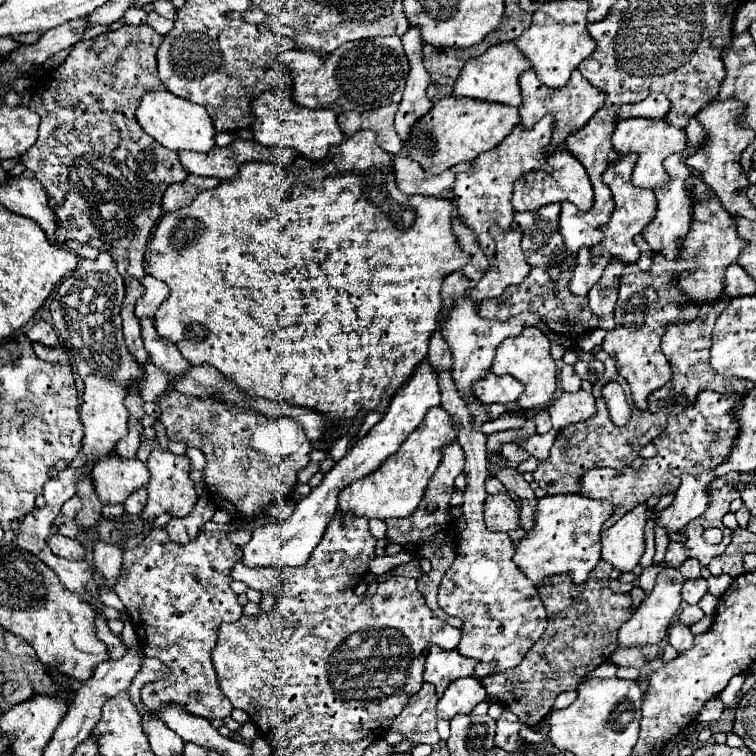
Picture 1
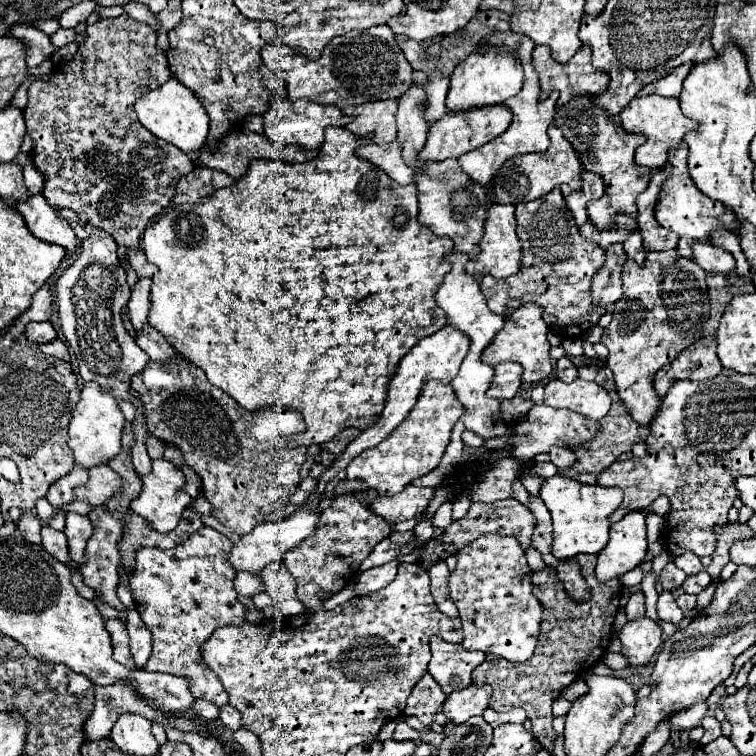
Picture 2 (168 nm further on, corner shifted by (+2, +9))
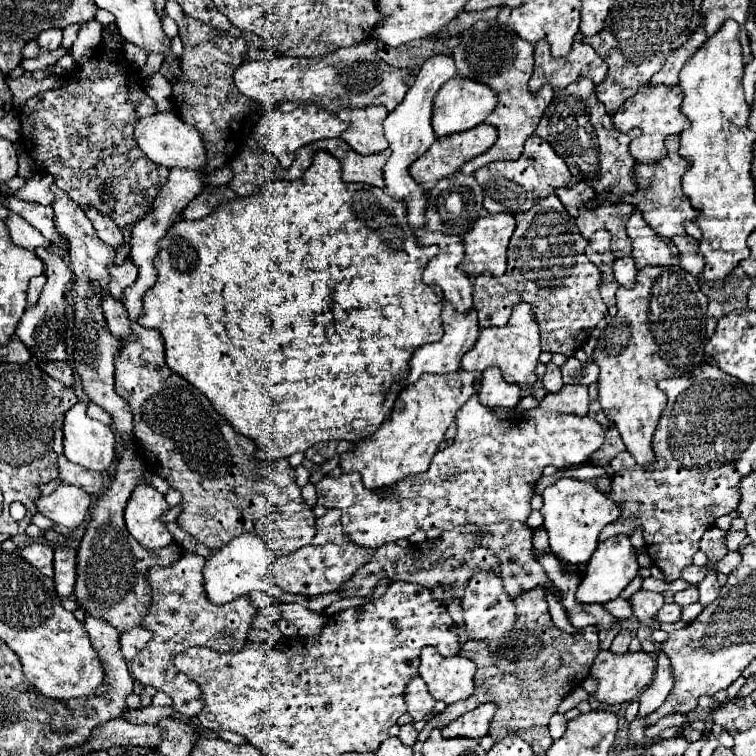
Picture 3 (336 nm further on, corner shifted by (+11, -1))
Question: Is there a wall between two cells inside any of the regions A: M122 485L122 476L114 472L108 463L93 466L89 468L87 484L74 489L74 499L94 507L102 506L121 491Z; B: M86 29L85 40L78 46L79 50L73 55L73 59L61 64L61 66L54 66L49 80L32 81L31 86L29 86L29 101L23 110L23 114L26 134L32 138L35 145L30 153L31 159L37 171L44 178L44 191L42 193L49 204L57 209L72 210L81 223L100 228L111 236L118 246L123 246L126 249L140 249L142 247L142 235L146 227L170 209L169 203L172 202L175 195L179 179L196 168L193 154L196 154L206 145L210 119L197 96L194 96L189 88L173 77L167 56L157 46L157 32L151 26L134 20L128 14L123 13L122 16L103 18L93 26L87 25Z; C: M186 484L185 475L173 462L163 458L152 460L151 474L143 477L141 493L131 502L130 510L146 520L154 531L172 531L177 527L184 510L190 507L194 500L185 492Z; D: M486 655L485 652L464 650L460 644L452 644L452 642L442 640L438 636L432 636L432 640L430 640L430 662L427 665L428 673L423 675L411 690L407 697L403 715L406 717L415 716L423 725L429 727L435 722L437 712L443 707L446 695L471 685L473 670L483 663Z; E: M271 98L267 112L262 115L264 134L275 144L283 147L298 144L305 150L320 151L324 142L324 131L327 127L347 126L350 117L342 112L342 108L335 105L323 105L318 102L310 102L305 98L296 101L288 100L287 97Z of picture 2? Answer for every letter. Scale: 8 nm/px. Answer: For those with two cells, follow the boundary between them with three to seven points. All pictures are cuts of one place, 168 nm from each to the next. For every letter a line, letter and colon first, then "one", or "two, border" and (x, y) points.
A: one
B: two, border (172, 77), (141, 95), (134, 102), (134, 112), (138, 121), (155, 135), (192, 154)
C: one
D: two, border (428, 672), (437, 684), (445, 695)
E: one

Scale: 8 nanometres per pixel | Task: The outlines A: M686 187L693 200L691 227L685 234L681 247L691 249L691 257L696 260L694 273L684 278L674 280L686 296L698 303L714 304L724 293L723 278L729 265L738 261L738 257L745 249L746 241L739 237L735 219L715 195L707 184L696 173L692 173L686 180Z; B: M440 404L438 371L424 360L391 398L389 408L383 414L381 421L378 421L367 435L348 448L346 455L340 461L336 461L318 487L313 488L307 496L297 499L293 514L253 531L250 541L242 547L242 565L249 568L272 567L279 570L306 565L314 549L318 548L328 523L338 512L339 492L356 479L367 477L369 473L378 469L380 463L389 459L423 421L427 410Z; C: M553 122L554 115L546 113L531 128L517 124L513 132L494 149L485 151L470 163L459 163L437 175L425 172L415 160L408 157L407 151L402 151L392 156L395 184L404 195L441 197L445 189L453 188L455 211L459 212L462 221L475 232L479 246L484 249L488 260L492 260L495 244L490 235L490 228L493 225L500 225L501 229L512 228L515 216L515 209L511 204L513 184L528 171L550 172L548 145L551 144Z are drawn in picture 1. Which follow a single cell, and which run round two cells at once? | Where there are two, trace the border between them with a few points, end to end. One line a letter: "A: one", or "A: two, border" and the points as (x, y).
A: one
B: one
C: two, border (470, 163), (470, 167), (467, 170), (462, 170), (454, 178), (453, 187)

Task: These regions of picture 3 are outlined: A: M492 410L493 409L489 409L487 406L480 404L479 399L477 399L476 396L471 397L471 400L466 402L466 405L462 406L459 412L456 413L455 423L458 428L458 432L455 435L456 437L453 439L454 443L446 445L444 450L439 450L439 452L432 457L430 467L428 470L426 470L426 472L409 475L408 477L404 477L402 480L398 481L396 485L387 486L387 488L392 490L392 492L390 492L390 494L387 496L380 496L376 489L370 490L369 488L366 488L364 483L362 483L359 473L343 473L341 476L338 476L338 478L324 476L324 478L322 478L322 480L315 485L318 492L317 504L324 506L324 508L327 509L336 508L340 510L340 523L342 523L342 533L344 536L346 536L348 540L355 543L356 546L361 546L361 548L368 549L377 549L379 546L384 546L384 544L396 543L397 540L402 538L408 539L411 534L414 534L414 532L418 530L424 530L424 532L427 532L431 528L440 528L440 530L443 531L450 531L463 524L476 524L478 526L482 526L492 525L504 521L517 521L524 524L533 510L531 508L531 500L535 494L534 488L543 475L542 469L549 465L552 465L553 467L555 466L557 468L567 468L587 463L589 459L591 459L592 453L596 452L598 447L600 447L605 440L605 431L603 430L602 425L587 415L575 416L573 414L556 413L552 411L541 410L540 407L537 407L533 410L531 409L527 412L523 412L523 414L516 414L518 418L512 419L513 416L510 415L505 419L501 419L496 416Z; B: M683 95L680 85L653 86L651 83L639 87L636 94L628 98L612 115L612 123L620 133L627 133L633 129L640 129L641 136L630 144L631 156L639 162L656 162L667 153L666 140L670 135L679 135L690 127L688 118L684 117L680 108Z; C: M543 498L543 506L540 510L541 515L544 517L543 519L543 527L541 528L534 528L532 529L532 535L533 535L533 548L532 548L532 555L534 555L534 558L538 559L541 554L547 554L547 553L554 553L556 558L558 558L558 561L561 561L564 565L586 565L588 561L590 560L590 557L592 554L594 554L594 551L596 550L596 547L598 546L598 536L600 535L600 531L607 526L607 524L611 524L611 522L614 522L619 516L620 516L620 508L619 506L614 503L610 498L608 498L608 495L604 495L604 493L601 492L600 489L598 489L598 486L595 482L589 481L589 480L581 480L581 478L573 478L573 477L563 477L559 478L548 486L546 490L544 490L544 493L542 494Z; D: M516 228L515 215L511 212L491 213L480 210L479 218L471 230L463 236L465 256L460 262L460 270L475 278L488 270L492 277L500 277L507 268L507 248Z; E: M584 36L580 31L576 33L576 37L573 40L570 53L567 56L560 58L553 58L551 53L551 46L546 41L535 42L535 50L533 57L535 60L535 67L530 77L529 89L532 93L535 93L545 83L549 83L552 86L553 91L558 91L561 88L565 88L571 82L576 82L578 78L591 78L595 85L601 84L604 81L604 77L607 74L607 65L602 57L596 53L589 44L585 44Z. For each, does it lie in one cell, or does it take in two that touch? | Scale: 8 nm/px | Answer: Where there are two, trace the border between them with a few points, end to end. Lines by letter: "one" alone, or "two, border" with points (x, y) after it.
A: one
B: one
C: two, border (543, 526), (548, 534), (548, 545), (552, 552)
D: one
E: one

